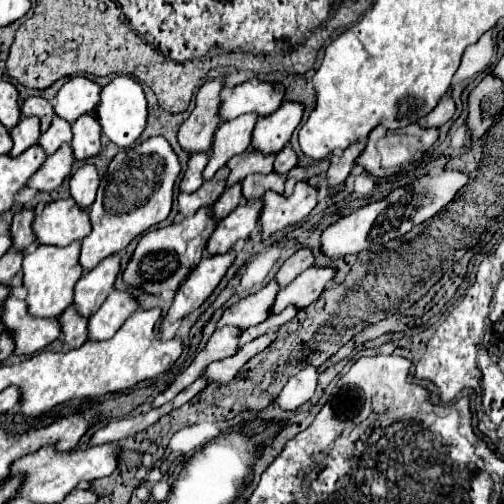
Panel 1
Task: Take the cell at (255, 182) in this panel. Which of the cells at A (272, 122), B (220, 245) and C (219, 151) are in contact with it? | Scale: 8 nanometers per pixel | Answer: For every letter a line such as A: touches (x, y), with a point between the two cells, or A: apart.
A: apart
B: touches (252, 199)
C: apart

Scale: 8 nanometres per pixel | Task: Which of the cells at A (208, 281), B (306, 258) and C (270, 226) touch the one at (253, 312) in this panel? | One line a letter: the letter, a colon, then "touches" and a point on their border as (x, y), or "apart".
A: apart
B: touches (277, 283)
C: apart

